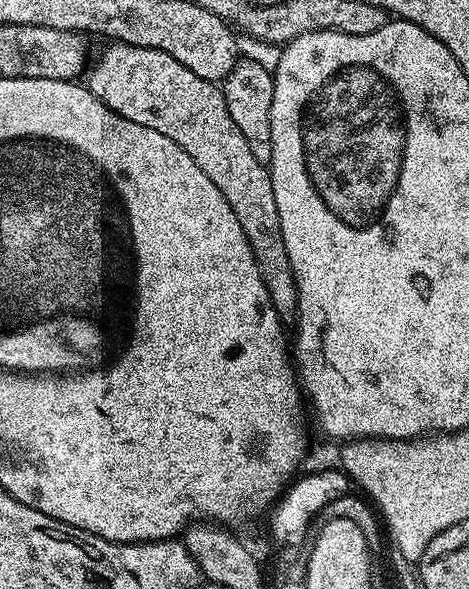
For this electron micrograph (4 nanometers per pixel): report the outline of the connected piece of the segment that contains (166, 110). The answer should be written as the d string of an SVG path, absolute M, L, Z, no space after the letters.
M117 41L107 47L110 48L99 57L98 64L89 68L84 79L86 88L110 111L128 121L136 121L136 125L144 125L144 129L164 133L168 141L176 141L176 145L180 145L180 149L184 149L184 153L196 161L204 177L208 177L208 181L212 181L212 185L224 193L224 201L232 205L232 213L236 213L236 221L240 221L240 229L244 229L244 237L248 237L248 245L252 245L260 277L268 289L268 297L276 313L279 317L293 316L298 309L298 290L294 284L292 265L288 261L288 249L284 249L284 233L280 229L280 213L276 209L276 193L272 193L270 173L267 164L256 161L252 145L244 141L244 133L240 133L236 121L232 121L232 113L228 113L221 86L204 77L196 77L192 69L180 65L176 57L168 57L168 53L160 49L133 47Z

